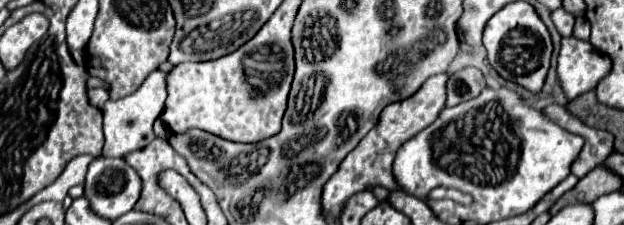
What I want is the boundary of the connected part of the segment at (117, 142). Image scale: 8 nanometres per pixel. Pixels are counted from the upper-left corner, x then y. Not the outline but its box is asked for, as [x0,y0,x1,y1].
[102,72,170,158]

